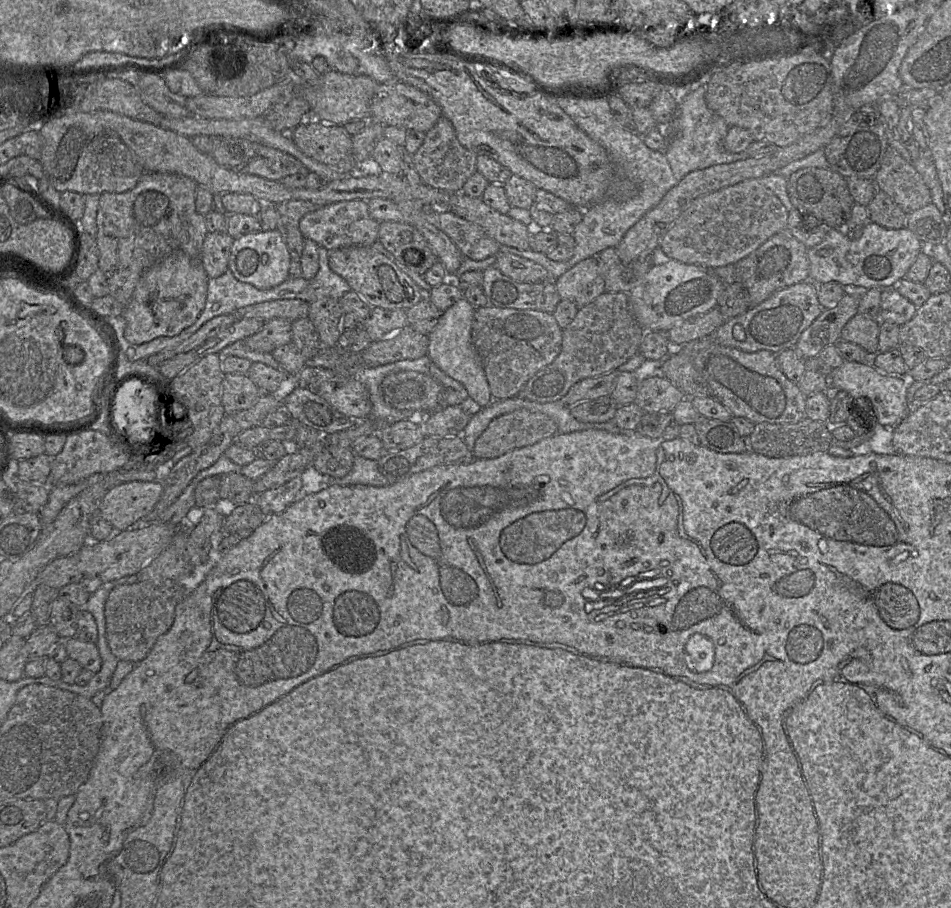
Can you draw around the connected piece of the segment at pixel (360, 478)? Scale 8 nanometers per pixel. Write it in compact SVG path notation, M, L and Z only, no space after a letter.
M355 455L351 471L342 478L334 478L324 474L324 483L327 486L341 485L368 485L383 487L388 485L387 479L380 472L377 461Z

